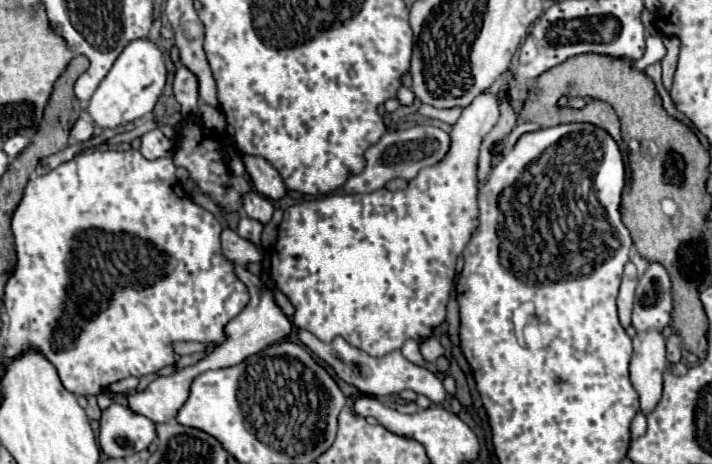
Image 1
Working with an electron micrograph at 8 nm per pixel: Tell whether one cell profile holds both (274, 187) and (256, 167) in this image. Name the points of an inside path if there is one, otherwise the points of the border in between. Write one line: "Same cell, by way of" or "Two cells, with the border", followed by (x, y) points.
Same cell, by way of (259, 183)

